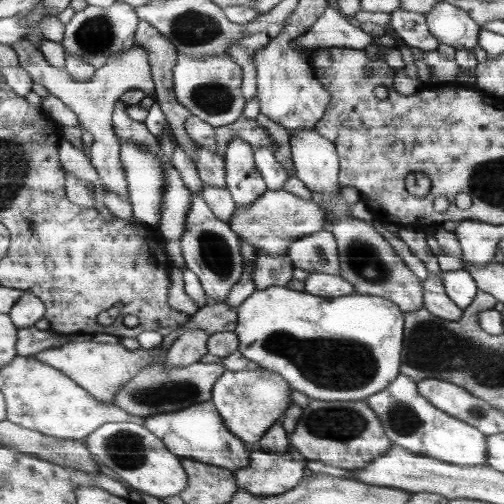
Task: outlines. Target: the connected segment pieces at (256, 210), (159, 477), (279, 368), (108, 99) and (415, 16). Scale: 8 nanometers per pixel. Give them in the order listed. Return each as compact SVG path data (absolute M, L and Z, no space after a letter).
M267 190L247 207L236 207L229 220L238 241L248 242L270 255L287 255L290 246L304 236L324 231L326 210L314 200L304 200L286 190Z
M112 422L104 424L86 440L89 450L106 466L116 471L132 488L155 497L182 496L191 483L191 476L184 468L181 456L172 452L168 445L152 429L137 422Z
M272 286L256 290L238 308L238 349L244 358L284 377L292 390L316 400L365 400L389 387L402 373L405 355L406 314L394 301L356 292L339 297L318 297L312 293Z
M22 39L20 43L14 45L14 49L19 55L21 66L29 72L33 82L42 84L49 90L50 94L55 94L59 99L62 99L78 114L81 126L94 134L95 143L91 150L93 165L102 177L104 185L126 197L130 202L131 194L128 179L121 159L123 144L118 138L113 120L117 104L126 92L130 92L132 89L142 89L148 97L158 97L154 68L152 68L151 55L148 49L136 44L136 47L130 51L113 54L110 62L102 68L97 68L96 74L88 82L76 80L68 70L57 69L56 65L47 59L44 52L29 39Z
M399 8L391 13L390 26L408 48L435 51L442 43L432 36L430 26L423 13L405 11Z

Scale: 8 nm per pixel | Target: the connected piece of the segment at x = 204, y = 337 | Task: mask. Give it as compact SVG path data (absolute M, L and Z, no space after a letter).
M198 329L182 335L169 349L167 367L189 367L211 354L209 340L211 332Z

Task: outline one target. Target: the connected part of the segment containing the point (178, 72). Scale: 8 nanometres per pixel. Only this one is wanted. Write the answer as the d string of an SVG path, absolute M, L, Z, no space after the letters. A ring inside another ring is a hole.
M181 54L174 74L177 99L202 120L221 128L235 123L242 115L247 103L241 89L243 68L230 55L198 58Z

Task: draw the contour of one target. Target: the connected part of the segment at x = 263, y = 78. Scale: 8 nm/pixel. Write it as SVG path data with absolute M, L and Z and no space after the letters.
M286 25L277 37L269 39L262 50L253 54L259 111L281 124L290 135L313 128L330 100L330 93L317 81L303 54L290 48L290 41L304 33L305 28L300 25Z

